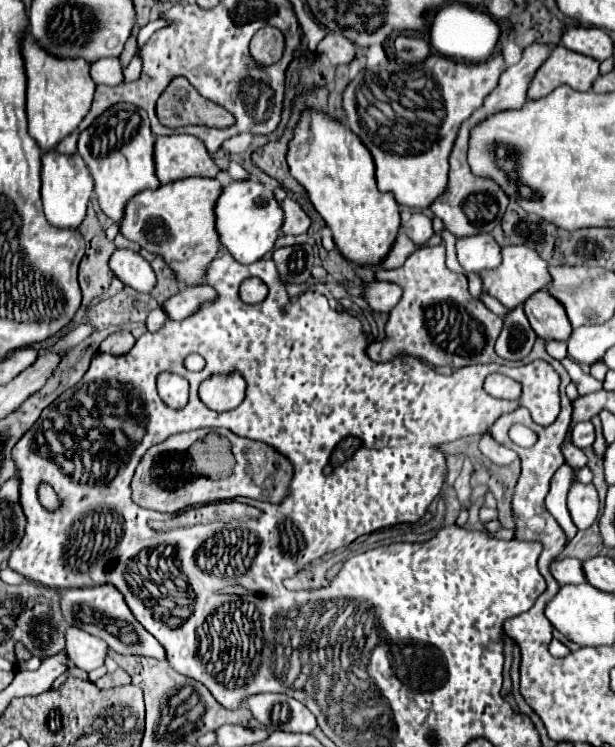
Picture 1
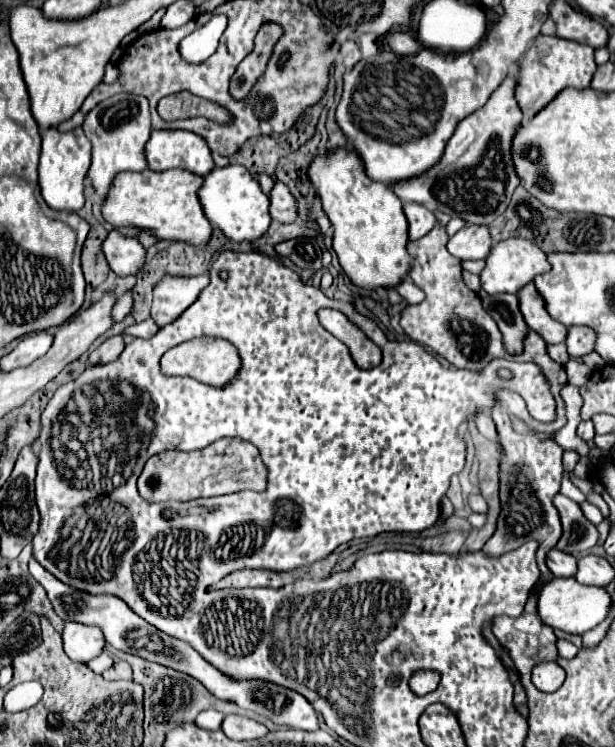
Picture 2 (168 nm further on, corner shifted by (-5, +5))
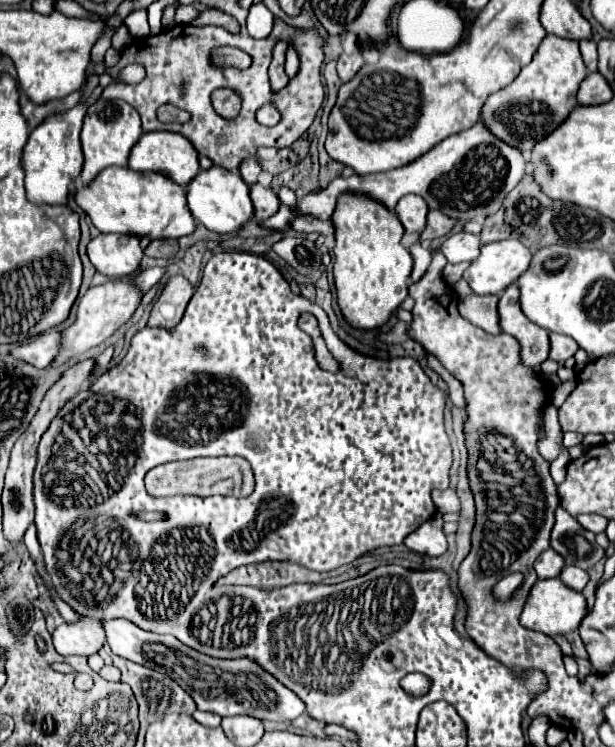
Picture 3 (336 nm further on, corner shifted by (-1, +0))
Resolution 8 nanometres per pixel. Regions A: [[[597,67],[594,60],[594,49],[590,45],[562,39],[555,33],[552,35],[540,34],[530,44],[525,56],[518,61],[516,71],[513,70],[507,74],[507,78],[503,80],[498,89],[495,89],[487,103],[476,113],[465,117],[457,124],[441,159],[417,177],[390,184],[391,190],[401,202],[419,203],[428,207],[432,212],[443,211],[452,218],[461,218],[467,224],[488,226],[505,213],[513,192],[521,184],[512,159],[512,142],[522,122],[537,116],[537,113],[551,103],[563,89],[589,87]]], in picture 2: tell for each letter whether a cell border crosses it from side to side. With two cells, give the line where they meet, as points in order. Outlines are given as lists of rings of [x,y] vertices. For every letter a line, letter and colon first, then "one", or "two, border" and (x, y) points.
A: two, border (516, 71), (513, 96), (523, 120)

